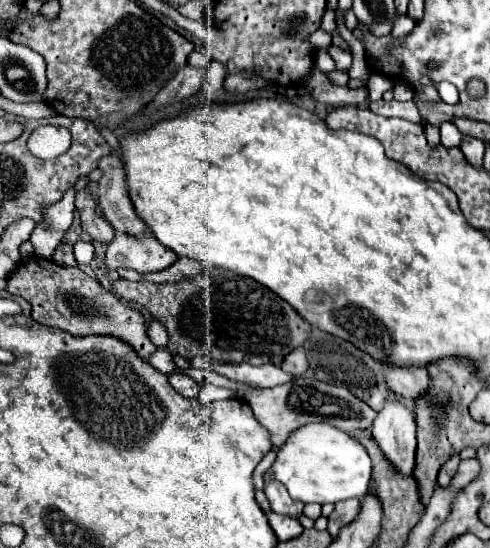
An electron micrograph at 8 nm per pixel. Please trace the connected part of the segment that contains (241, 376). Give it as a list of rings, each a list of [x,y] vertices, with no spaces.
[[[194,358],[192,366],[208,368],[234,382],[242,382],[242,384],[250,384],[250,386],[258,386],[258,388],[274,388],[278,384],[286,384],[292,380],[290,374],[282,372],[274,364],[264,364],[264,366],[252,366],[248,362],[222,364],[222,362],[212,362],[210,358]]]

